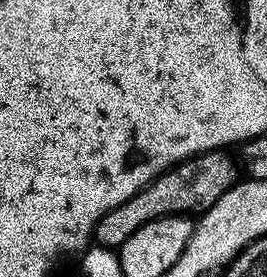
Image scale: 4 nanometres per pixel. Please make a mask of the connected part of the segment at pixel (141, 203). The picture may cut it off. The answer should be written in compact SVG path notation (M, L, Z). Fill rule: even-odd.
M227 151L199 153L195 157L180 161L173 169L166 169L140 193L106 213L95 224L94 240L104 249L118 250L127 236L147 221L172 215L195 215L217 203L217 199L221 199L221 195L225 195L225 191L229 191L237 183L237 161L229 154Z

